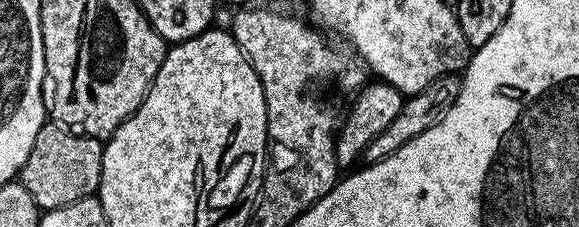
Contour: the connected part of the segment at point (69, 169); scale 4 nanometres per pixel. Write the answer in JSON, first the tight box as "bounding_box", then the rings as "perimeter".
{"bounding_box":[19,121,103,209],"perimeter":[[[47,121],[35,137],[35,145],[21,167],[19,181],[42,209],[66,207],[98,194],[103,169],[102,140],[77,135],[56,121]]]}

